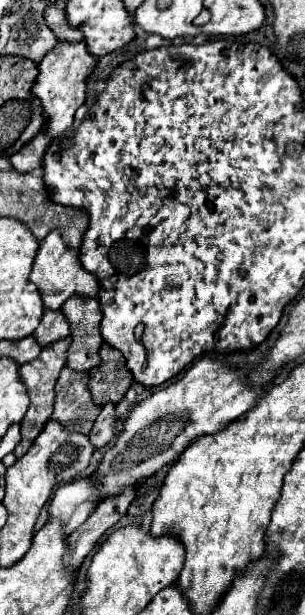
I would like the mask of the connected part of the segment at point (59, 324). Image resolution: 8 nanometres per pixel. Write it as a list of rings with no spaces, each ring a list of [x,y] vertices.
[[[45,310],[43,312],[43,318],[37,326],[37,330],[33,332],[37,344],[41,346],[47,346],[51,342],[57,342],[57,340],[63,340],[69,336],[69,324],[65,320],[65,316],[61,312],[51,312],[51,310]]]

